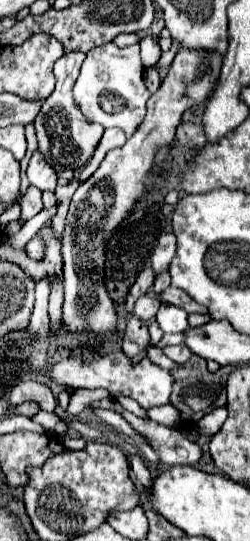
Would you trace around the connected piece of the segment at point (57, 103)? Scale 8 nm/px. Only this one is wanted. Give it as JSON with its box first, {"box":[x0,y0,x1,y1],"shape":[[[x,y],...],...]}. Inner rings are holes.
{"box":[35,52,103,172],"shape":[[[69,52],[55,62],[55,78],[57,78],[55,92],[43,102],[43,108],[41,108],[39,116],[35,118],[35,132],[37,132],[39,148],[57,172],[61,172],[65,168],[67,170],[85,168],[89,164],[89,160],[93,158],[93,154],[99,146],[99,140],[103,136],[103,126],[95,124],[95,122],[87,122],[85,116],[81,114],[81,110],[77,110],[77,106],[73,104],[71,90],[73,90],[73,84],[77,80],[83,60],[85,60],[83,52]]]}

